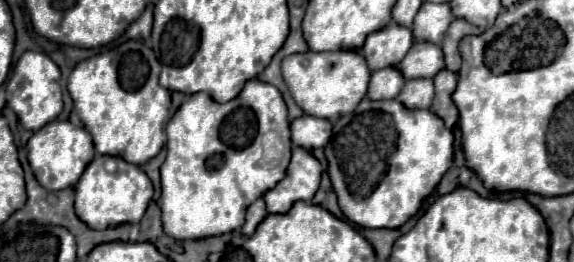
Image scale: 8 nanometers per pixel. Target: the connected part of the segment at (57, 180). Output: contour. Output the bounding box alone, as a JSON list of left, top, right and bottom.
[28,121,94,191]

